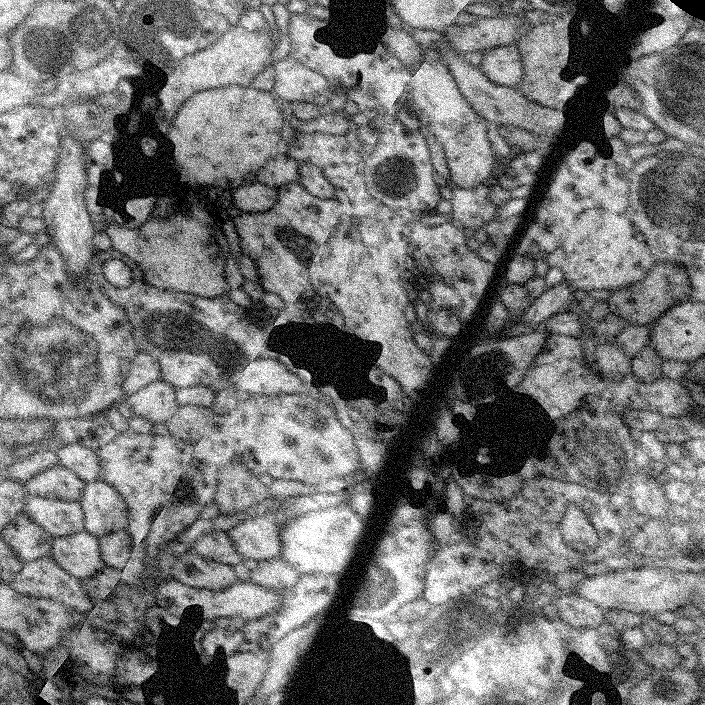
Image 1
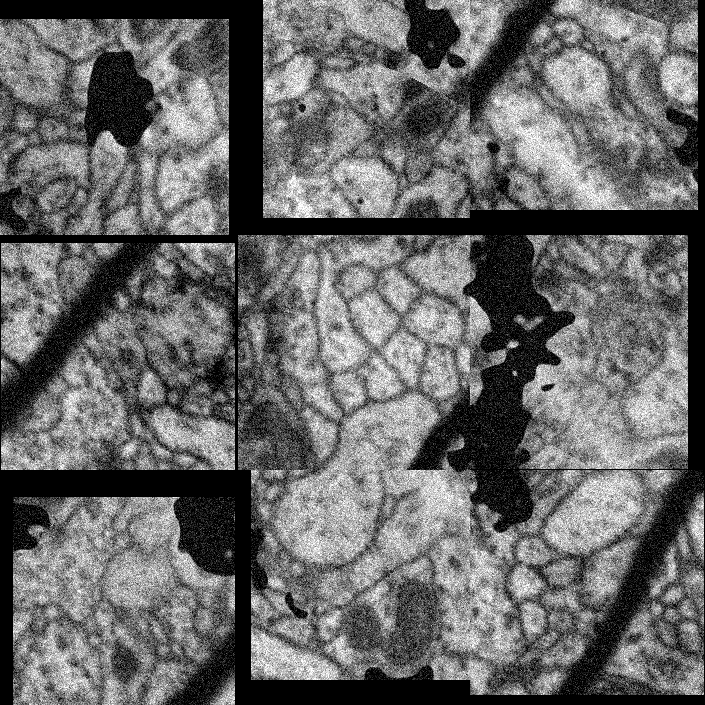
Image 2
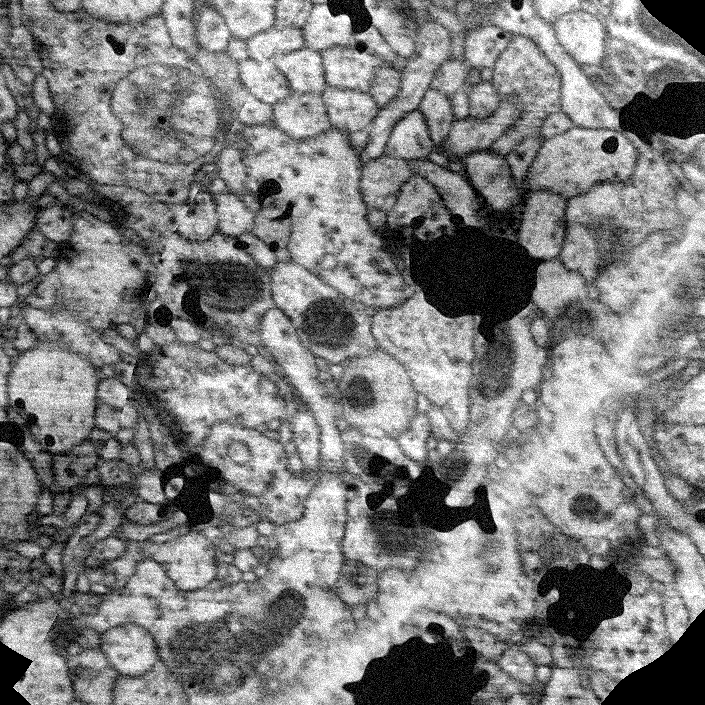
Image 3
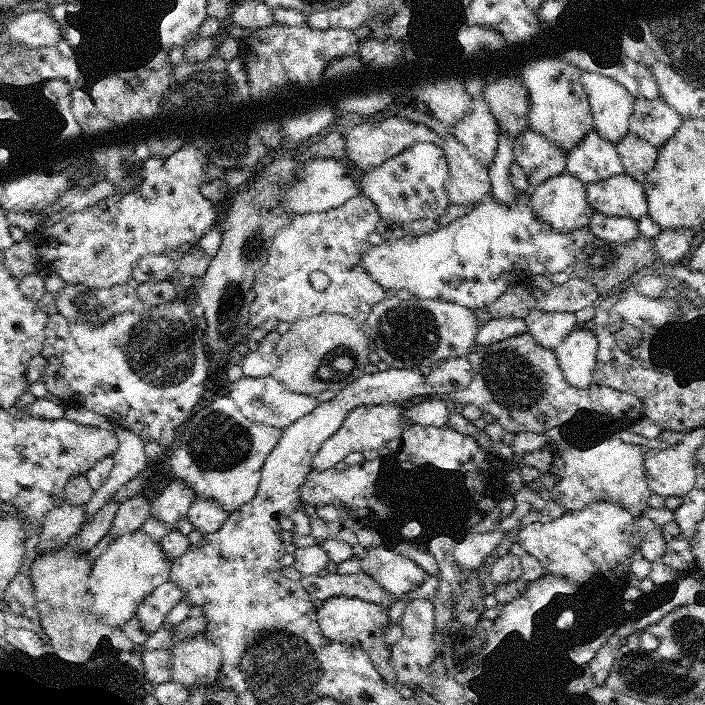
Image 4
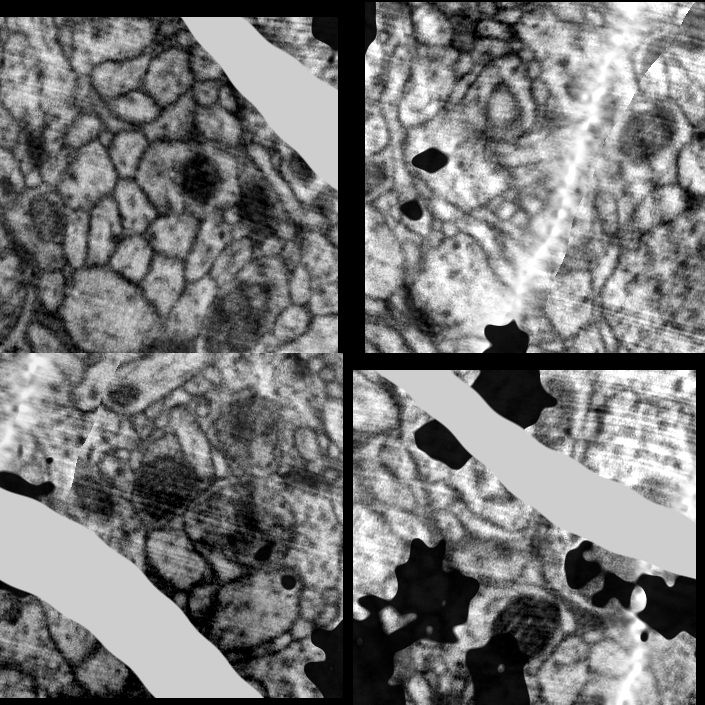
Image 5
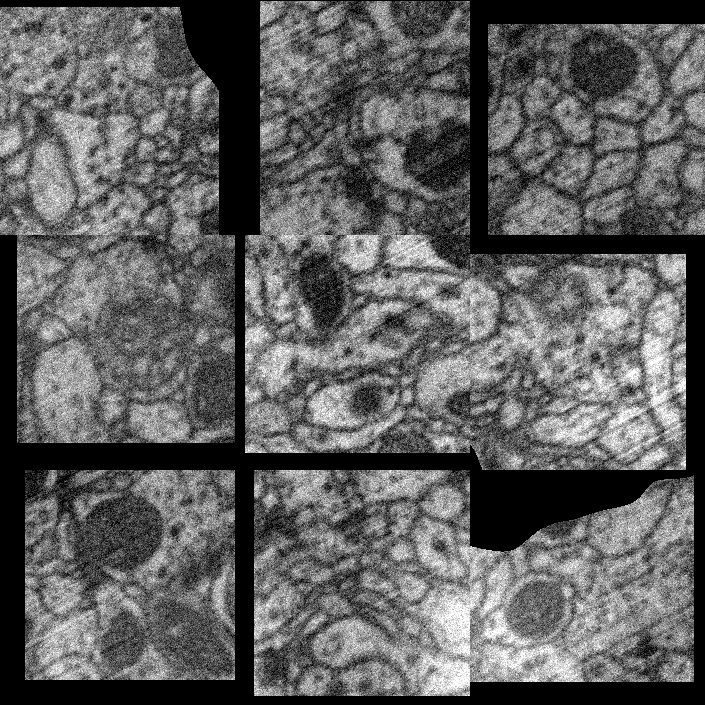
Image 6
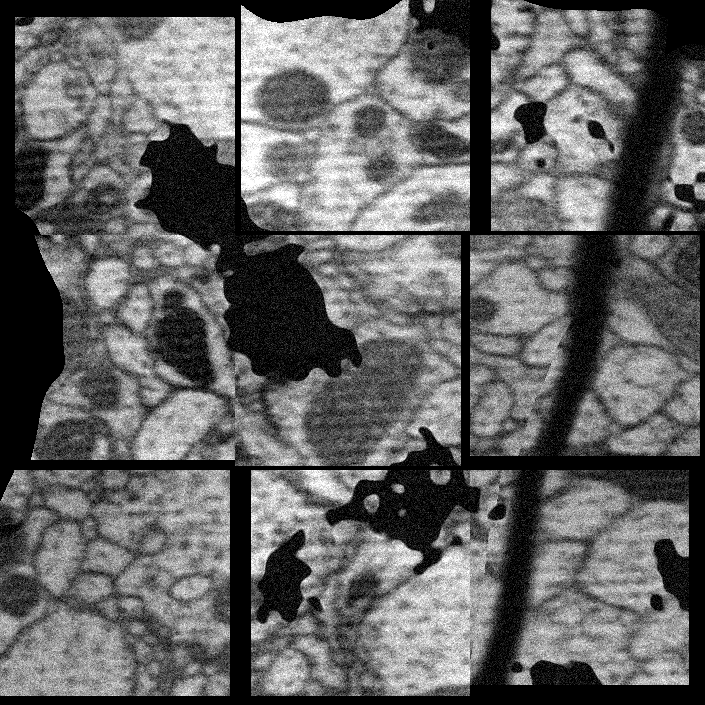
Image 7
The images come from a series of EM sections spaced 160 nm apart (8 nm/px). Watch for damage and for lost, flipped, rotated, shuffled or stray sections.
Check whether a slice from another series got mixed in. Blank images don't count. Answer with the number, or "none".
7

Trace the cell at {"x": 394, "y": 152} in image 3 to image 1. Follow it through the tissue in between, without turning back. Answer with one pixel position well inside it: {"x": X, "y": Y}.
{"x": 191, "y": 570}

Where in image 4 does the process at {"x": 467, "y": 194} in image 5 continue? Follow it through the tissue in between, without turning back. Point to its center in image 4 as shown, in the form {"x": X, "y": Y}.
{"x": 471, "y": 547}

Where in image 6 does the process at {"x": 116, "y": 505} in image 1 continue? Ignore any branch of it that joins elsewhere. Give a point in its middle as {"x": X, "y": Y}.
{"x": 655, "y": 186}

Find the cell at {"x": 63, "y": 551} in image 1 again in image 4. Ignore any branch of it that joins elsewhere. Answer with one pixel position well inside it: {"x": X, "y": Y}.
{"x": 558, "y": 105}

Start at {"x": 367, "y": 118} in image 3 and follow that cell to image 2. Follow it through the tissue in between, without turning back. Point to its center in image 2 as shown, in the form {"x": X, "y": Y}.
{"x": 394, "y": 288}

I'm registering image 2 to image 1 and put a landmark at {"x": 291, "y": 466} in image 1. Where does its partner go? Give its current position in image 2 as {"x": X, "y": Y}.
{"x": 38, "y": 669}

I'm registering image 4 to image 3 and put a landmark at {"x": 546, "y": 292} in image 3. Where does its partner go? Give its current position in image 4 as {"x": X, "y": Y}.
{"x": 269, "y": 137}

